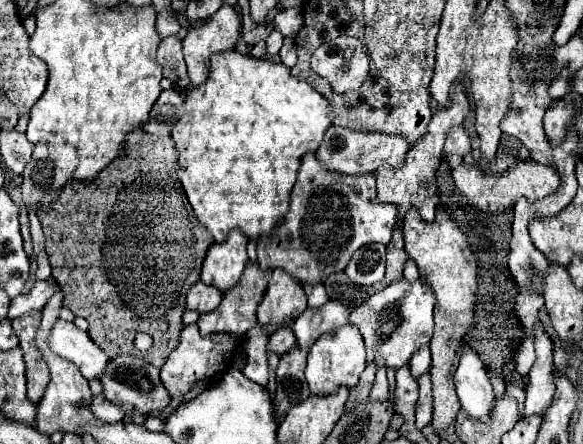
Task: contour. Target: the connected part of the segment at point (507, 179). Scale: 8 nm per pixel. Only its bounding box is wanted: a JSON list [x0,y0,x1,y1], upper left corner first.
[452,159,560,213]

